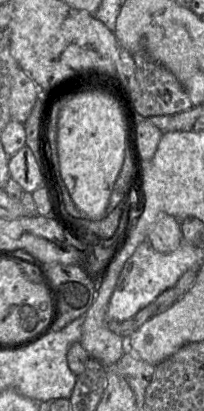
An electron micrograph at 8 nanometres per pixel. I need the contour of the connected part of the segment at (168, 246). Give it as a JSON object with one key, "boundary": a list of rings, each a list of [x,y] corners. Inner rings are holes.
{"boundary":[[[168,214],[158,218],[147,241],[159,253],[169,254],[175,251],[182,243],[180,221]]]}

